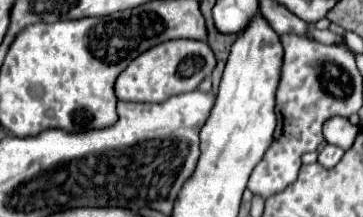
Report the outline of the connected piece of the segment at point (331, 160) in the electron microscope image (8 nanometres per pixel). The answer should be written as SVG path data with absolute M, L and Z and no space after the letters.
M326 145L318 155L318 163L324 167L334 167L342 159L342 155L344 155L344 149L336 145Z

